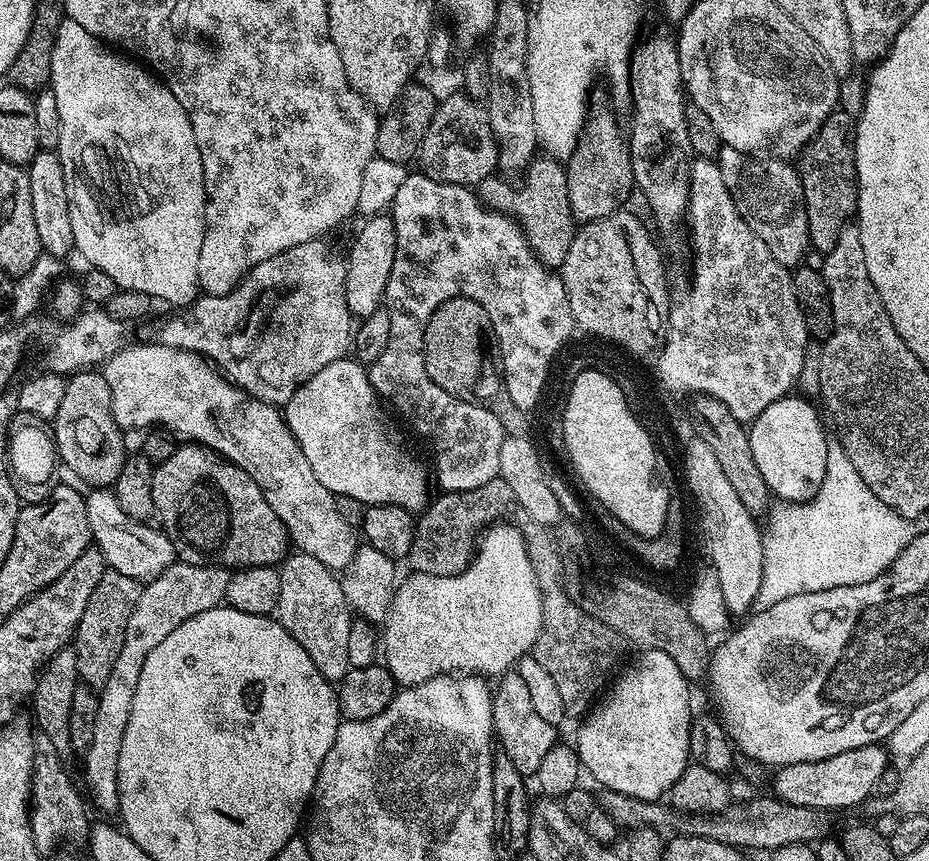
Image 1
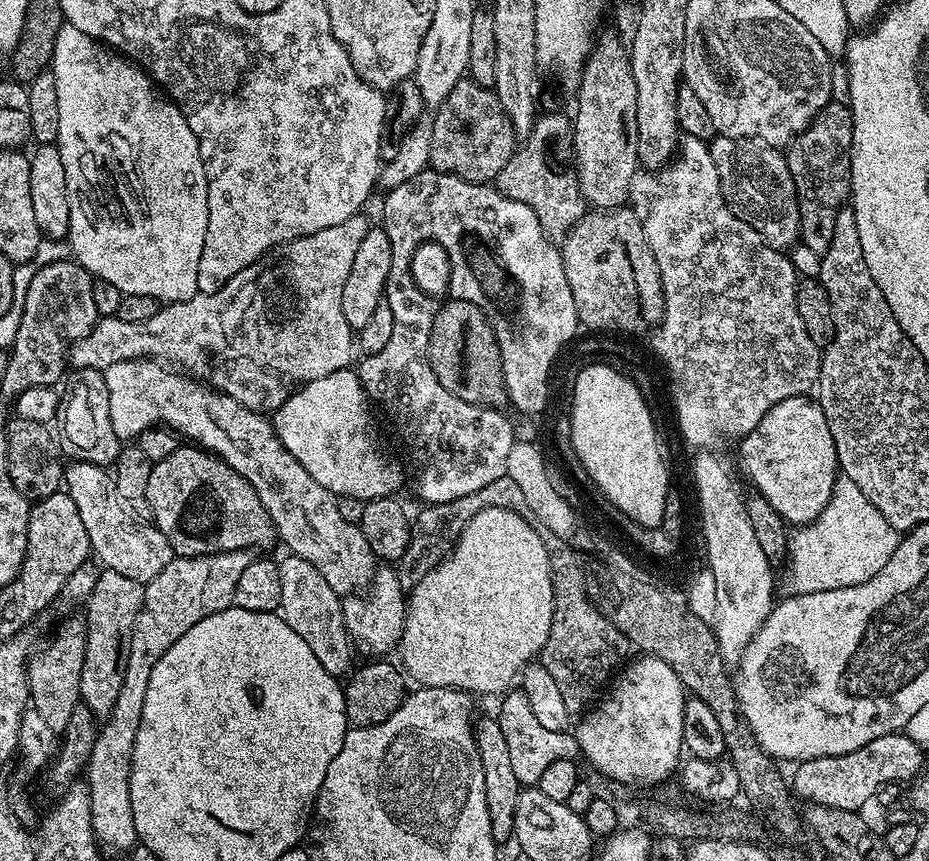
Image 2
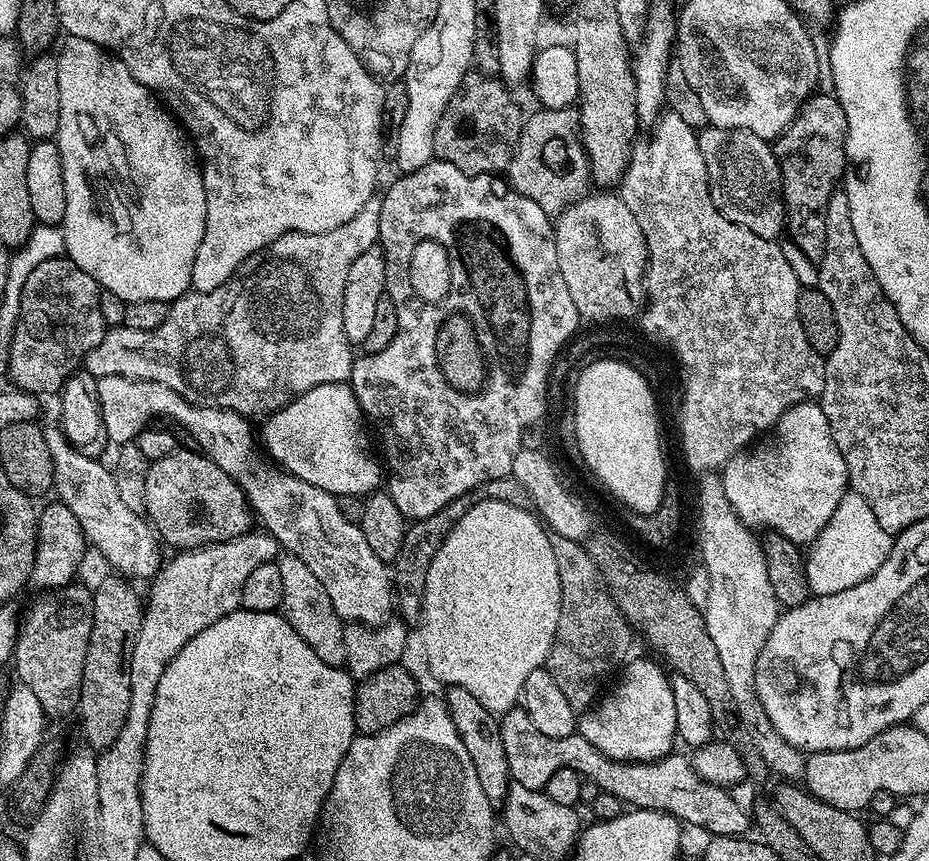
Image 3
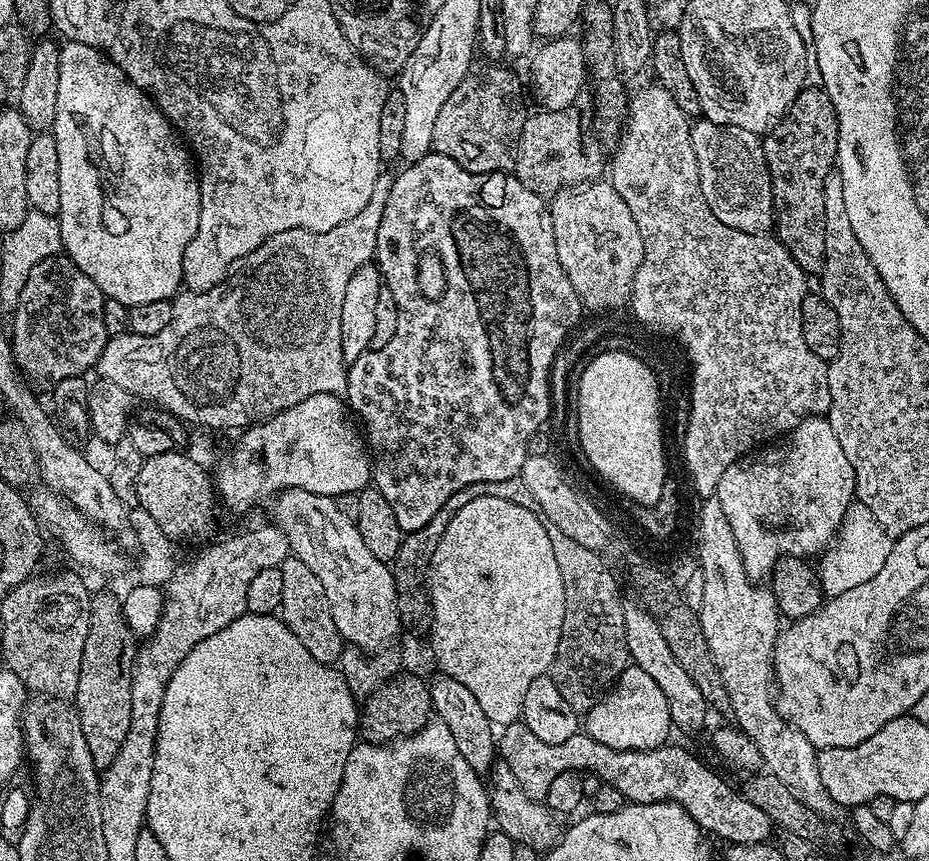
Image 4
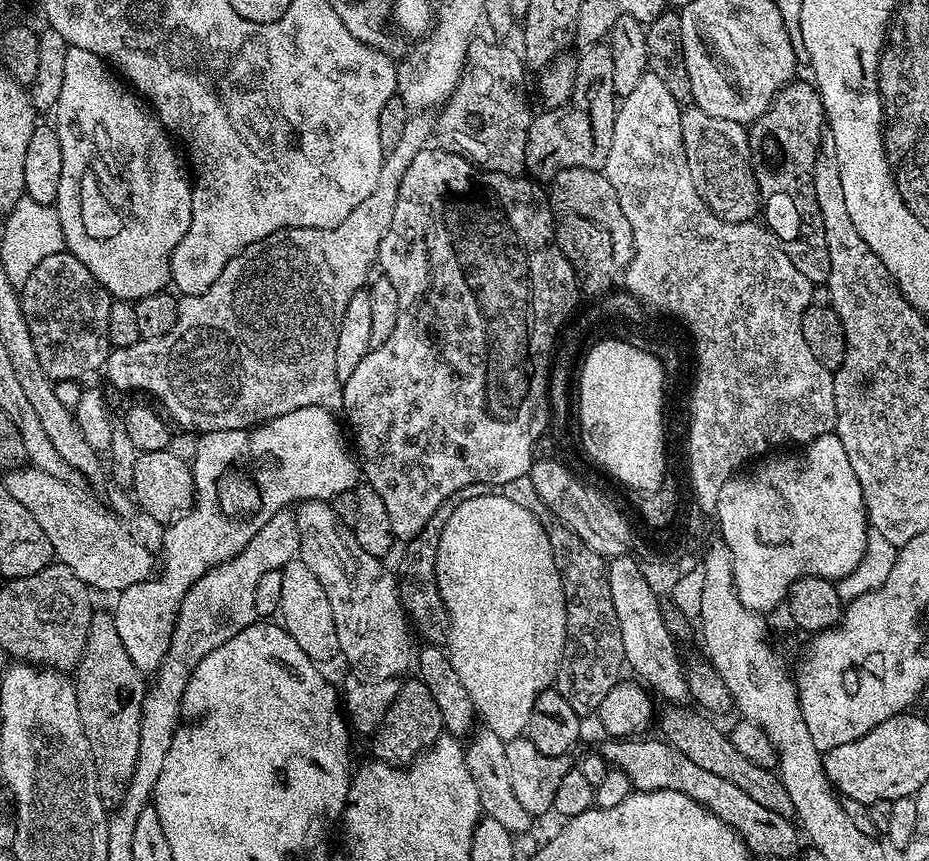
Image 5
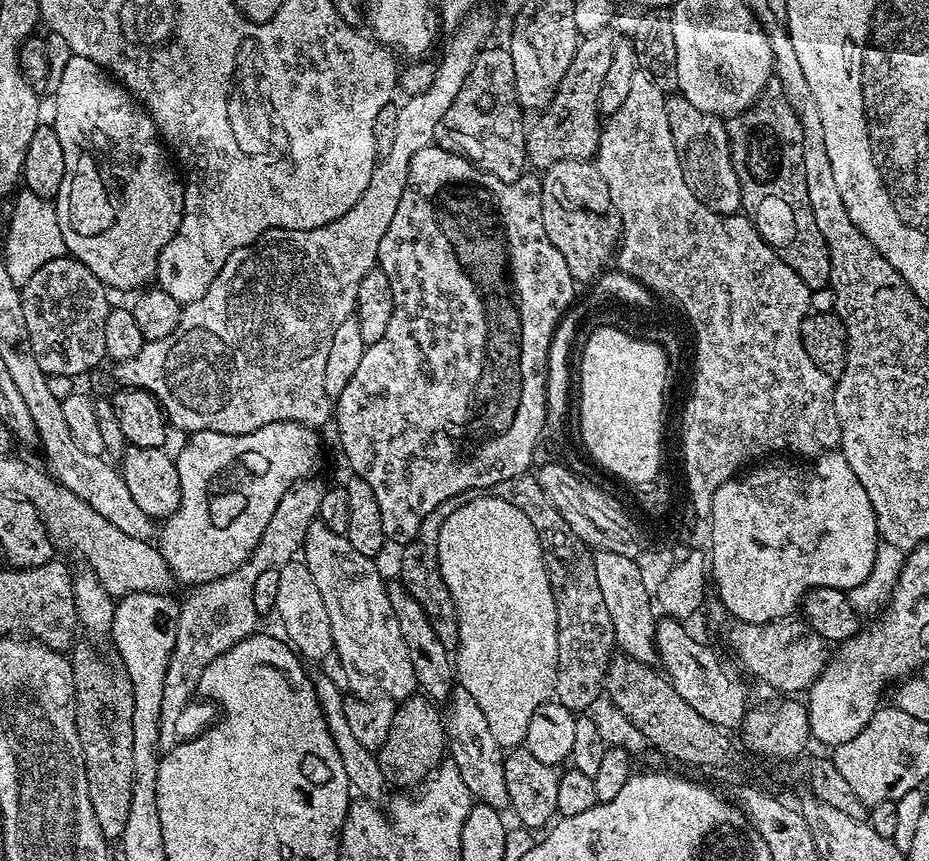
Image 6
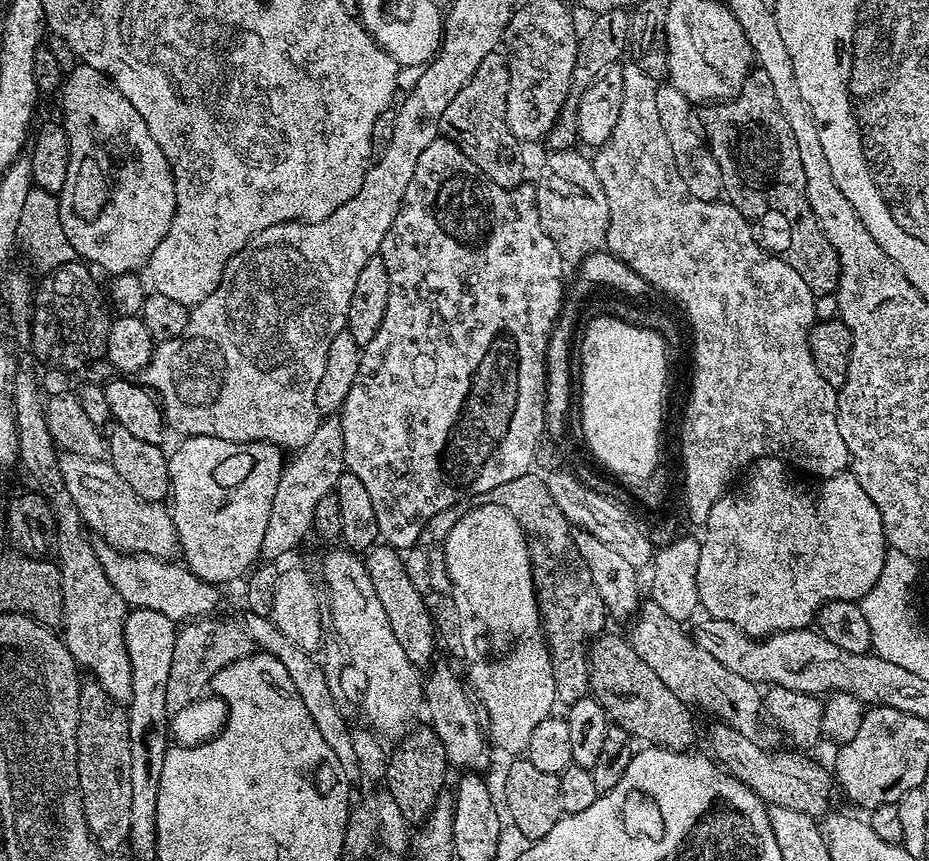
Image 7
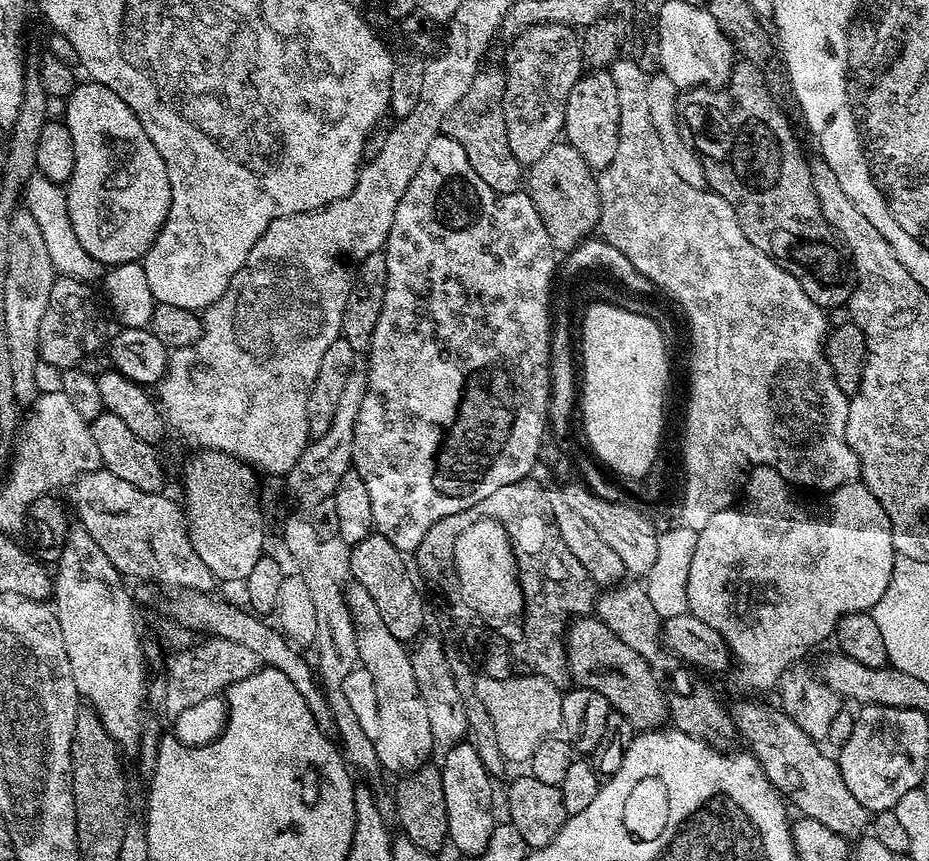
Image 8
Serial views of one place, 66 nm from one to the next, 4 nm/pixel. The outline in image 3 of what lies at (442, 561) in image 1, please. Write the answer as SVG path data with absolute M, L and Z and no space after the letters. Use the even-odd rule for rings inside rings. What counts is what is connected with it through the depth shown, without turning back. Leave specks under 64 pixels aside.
M503 476L502 478L491 479L490 482L484 483L473 492L460 495L453 502L444 506L442 510L438 510L436 514L432 514L426 519L413 521L407 525L404 533L404 545L398 555L396 555L394 561L394 604L405 624L415 626L415 624L419 625L421 623L421 609L419 607L412 608L412 600L419 601L423 597L424 587L426 586L426 578L423 573L427 572L434 554L438 554L438 550L448 536L453 523L466 510L472 508L477 501L487 499L510 502L520 507L525 507L529 503L528 495L526 494L526 490L523 489L522 484L512 476ZM415 568L418 570L417 573L420 574L412 576L412 571Z

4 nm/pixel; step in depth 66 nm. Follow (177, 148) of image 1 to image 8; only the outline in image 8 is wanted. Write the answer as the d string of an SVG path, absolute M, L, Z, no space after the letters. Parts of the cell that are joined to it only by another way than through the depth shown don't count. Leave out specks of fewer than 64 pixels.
M88 78L77 83L76 88L66 98L68 109L62 119L68 125L70 138L74 138L74 174L68 179L68 209L70 226L82 242L82 250L90 254L99 264L113 266L122 263L143 261L150 250L154 238L162 230L170 210L170 174L166 174L166 162L158 154L158 146L150 142L150 134L138 122L134 110L106 86Z

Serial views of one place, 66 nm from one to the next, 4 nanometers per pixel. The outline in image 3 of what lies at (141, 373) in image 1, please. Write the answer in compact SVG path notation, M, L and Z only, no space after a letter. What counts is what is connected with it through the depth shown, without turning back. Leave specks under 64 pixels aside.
M101 376L97 379L96 385L107 443L112 443L112 446L133 443L143 428L159 421L156 420L159 416L184 424L185 430L200 443L197 444L199 451L207 454L219 468L226 470L226 474L236 479L236 483L248 497L255 519L259 523L260 520L264 523L261 524L263 531L271 534L285 553L302 558L302 562L306 562L306 566L314 570L318 582L326 586L326 594L330 594L330 602L334 602L334 610L341 620L349 624L379 626L390 619L394 612L394 580L390 575L389 565L380 560L378 554L374 554L374 550L370 550L360 525L346 522L346 518L342 518L342 510L338 510L338 502L332 493L318 486L310 486L310 482L302 482L297 476L285 472L283 468L267 459L260 460L258 440L257 437L256 440L252 437L252 428L248 425L251 424L249 417L239 416L237 412L225 408L205 408L199 404L192 404L182 399L174 390L149 380L131 380L125 376Z

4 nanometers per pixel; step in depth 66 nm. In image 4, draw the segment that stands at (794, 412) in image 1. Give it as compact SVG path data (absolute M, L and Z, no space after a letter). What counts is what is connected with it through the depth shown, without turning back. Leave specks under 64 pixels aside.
M827 415L808 416L797 428L787 433L780 443L761 447L726 466L726 474L718 478L714 493L715 500L722 506L722 514L726 514L726 522L730 522L734 542L738 542L748 579L753 582L763 581L763 576L764 579L771 577L772 567L783 556L819 557L839 532L842 518L854 503L856 494L854 466L850 466Z

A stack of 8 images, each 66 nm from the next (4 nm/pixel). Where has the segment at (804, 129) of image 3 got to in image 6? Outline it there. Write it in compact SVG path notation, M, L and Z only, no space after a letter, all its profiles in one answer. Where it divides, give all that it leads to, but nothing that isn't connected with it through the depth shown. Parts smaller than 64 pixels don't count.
M773 78L764 88L763 94L739 116L729 119L728 146L732 154L732 165L740 179L740 207L743 215L749 217L758 234L775 250L813 290L827 289L832 279L830 254L826 246L826 238L822 238L822 230L818 230L818 222L814 218L814 210L810 210L810 194L806 194L806 166L802 166L802 126L796 117L796 111L784 97L780 81Z

